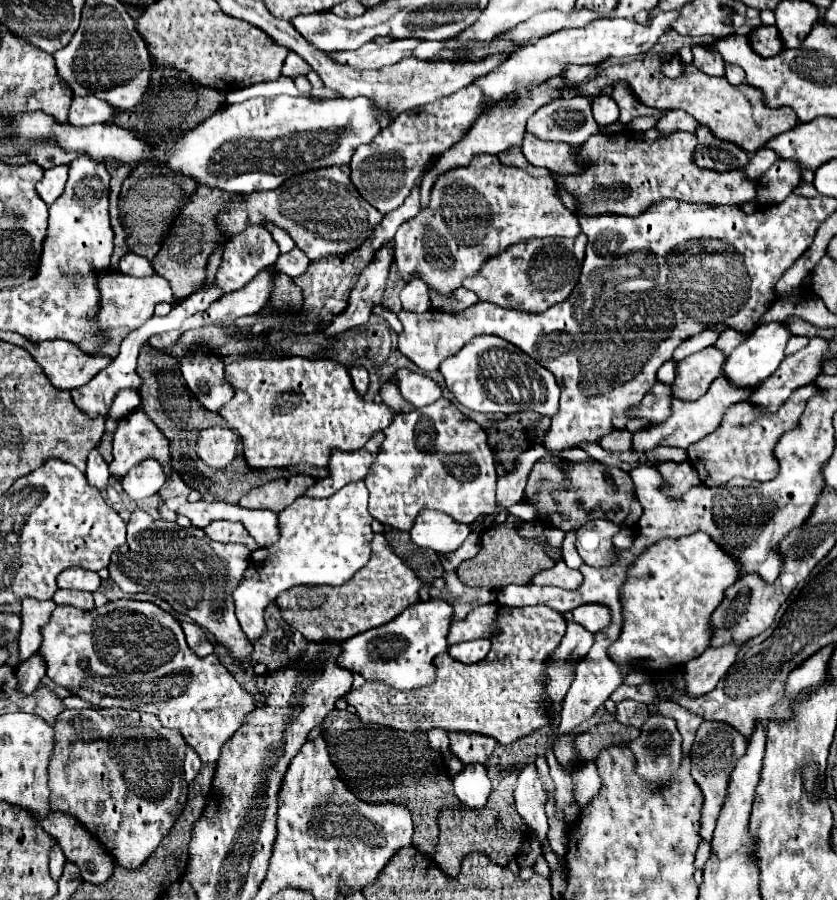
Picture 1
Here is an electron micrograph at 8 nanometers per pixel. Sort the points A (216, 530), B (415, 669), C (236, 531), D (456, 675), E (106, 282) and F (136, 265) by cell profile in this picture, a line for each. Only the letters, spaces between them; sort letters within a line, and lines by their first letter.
A C
B
D
E
F

